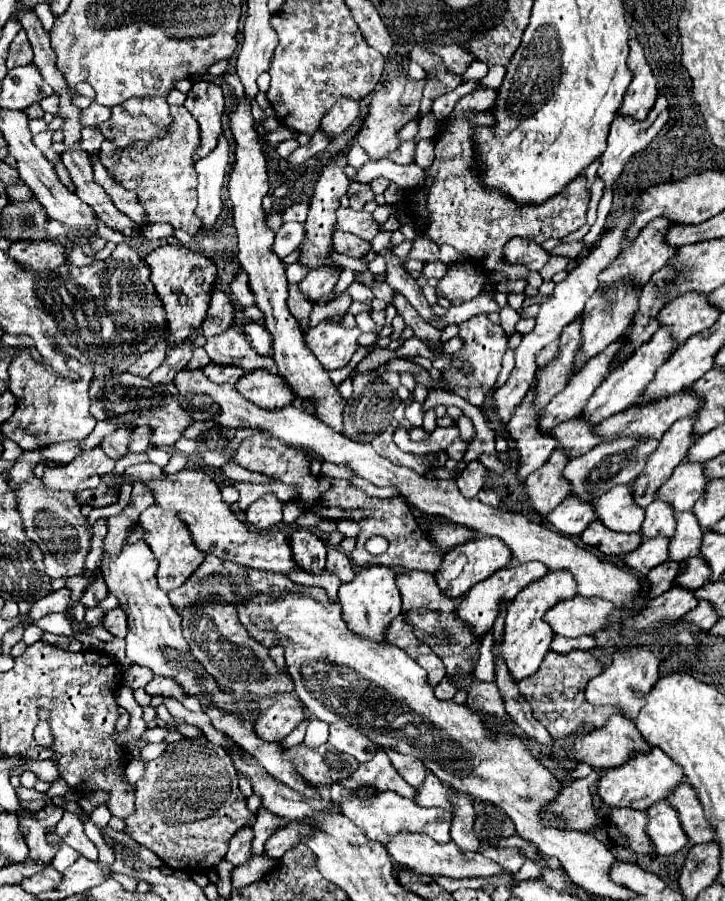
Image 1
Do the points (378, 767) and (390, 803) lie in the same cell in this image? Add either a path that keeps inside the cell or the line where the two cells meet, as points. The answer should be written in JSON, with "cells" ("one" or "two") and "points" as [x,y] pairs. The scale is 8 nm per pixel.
{"cells":"two","points":[[375,790],[394,791],[394,793],[397,793],[402,797],[407,797],[414,800]]}

